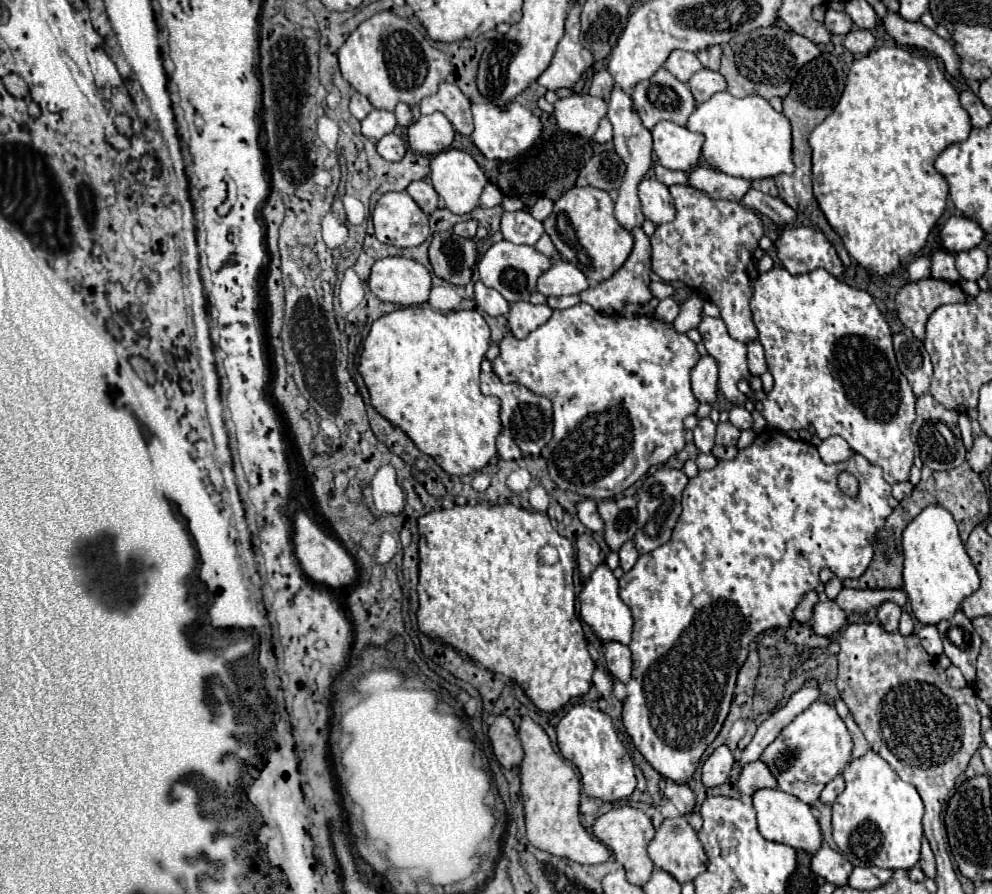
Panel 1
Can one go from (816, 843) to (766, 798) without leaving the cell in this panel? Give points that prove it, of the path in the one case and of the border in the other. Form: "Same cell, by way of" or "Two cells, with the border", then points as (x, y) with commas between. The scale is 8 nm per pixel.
Same cell, by way of (812, 837), (792, 827), (774, 801)

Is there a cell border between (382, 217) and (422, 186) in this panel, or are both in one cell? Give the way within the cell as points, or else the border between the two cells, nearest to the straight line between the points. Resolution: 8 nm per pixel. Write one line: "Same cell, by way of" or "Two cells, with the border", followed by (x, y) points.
Two cells, with the border (406, 191), (416, 201), (418, 207), (429, 216)

